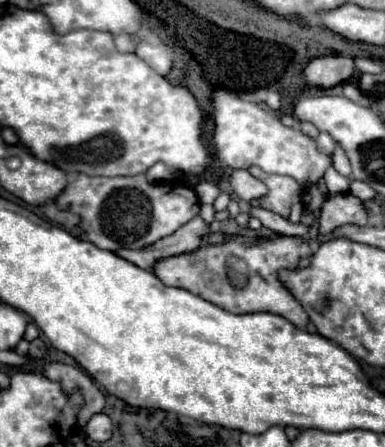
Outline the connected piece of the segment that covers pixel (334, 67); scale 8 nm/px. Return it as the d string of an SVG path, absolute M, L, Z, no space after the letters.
M317 56L305 68L305 78L311 86L333 88L347 82L355 72L353 58L349 56Z

